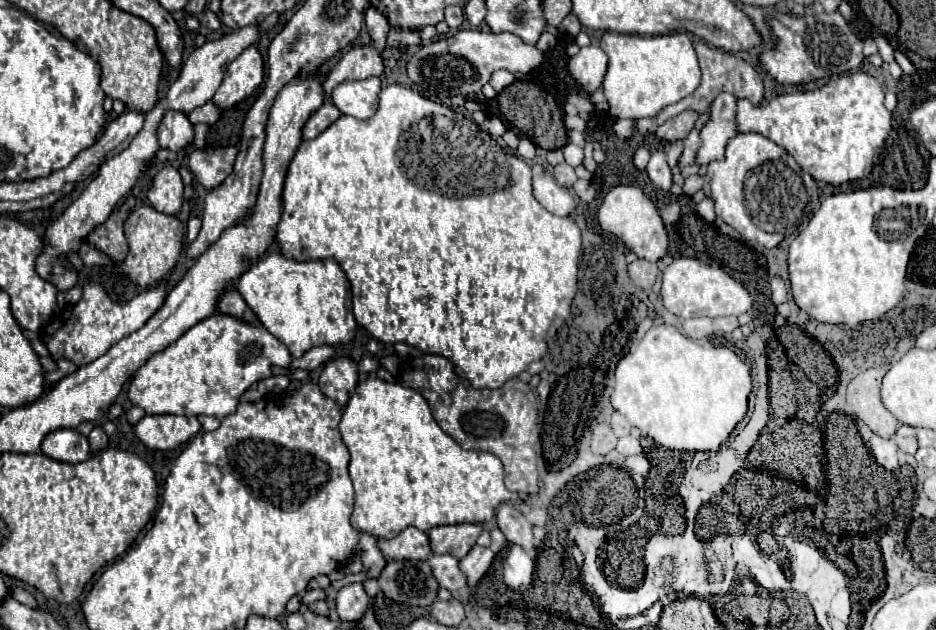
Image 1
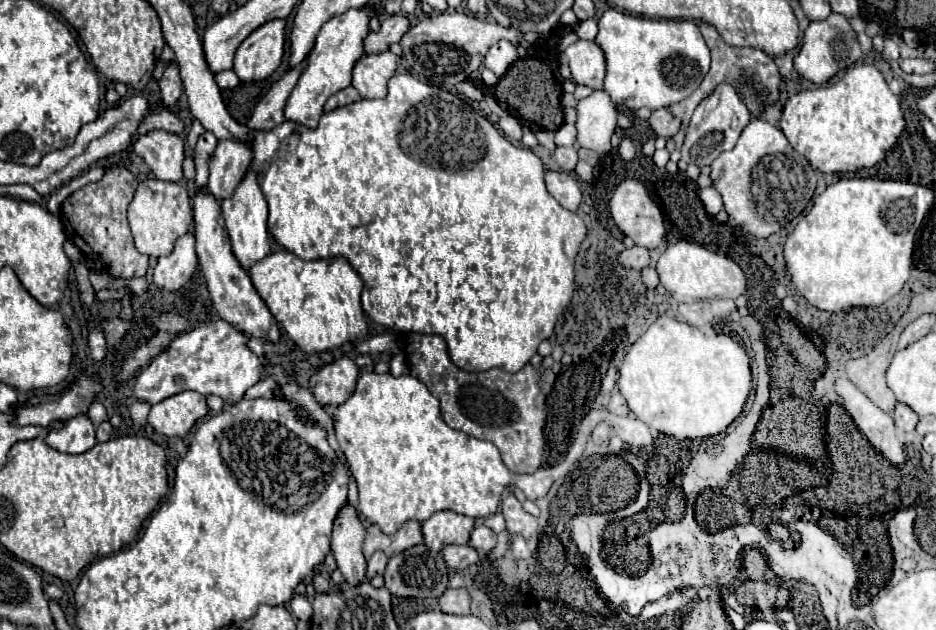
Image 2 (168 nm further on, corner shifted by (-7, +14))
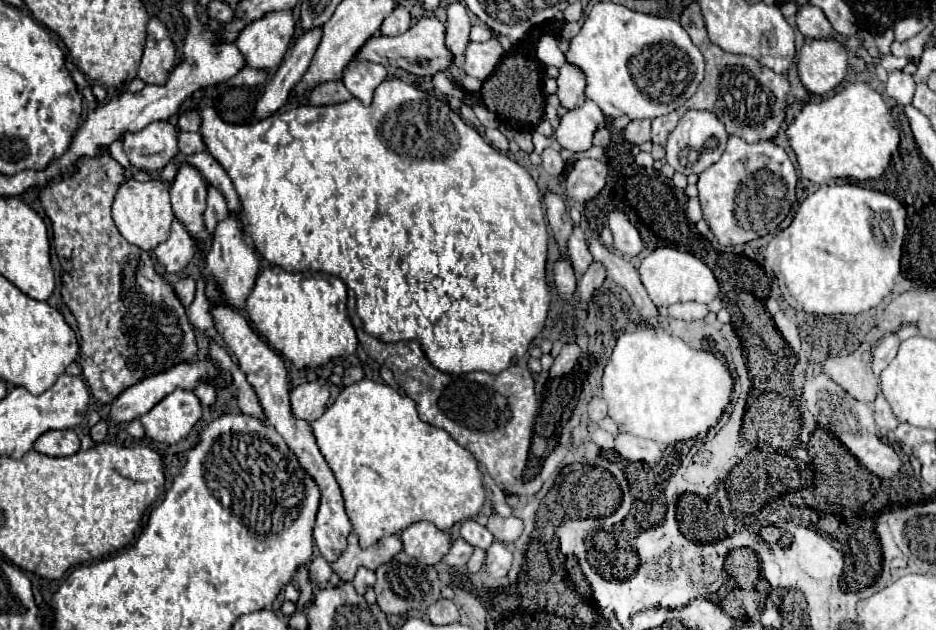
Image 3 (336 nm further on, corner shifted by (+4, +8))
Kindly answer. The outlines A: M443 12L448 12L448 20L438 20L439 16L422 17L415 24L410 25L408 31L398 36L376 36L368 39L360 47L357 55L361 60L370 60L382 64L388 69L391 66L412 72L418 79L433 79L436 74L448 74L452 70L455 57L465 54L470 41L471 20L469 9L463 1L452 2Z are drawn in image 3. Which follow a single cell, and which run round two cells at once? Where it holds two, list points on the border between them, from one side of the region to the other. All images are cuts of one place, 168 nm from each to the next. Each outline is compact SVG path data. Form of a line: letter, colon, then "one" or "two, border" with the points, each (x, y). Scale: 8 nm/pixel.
A: two, border (444, 20), (444, 40), (454, 57)

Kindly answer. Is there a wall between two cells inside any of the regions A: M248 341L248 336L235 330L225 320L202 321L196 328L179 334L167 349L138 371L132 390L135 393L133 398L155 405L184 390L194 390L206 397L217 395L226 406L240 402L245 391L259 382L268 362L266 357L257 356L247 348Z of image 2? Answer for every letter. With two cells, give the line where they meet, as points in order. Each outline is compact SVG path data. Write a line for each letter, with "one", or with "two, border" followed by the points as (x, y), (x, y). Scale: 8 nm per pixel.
A: one

